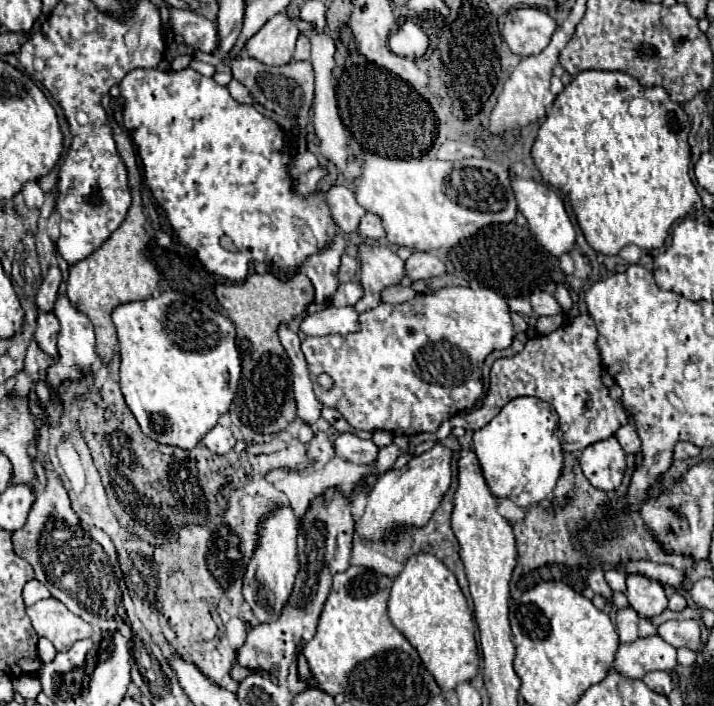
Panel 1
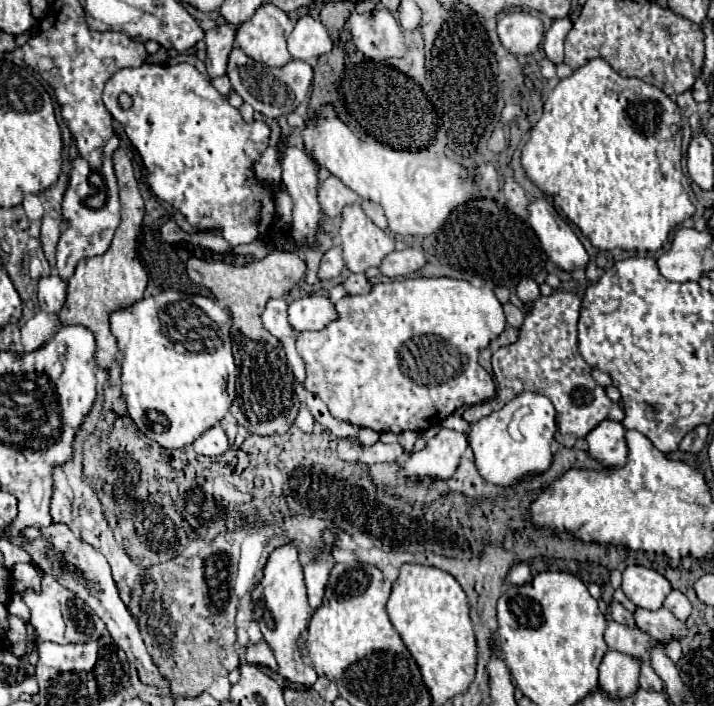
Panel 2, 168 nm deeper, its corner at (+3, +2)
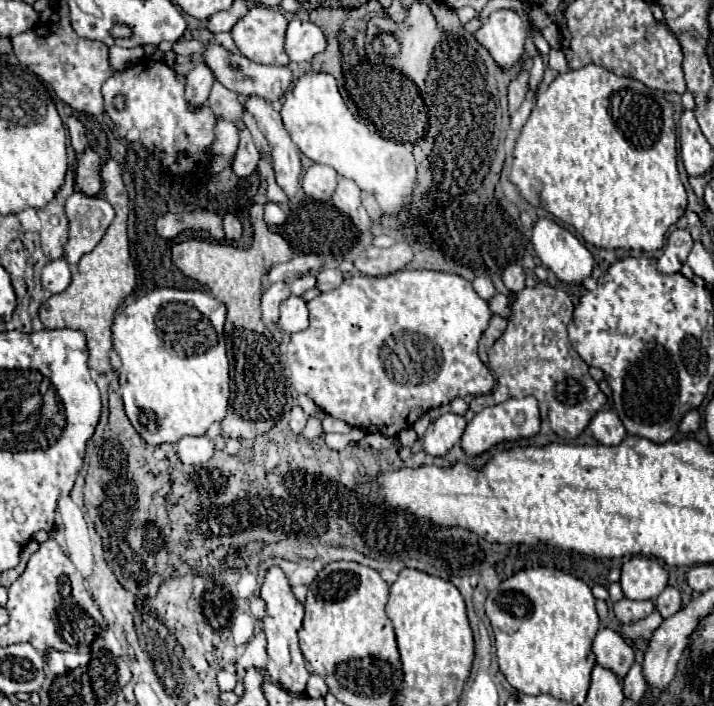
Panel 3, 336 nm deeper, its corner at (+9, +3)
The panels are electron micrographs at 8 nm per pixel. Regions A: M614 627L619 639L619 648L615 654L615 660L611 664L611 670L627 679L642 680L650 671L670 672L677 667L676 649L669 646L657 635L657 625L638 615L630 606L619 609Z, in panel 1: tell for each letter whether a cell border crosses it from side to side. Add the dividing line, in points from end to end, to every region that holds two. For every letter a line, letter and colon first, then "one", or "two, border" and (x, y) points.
A: two, border (656, 634), (639, 638), (633, 642), (619, 644)

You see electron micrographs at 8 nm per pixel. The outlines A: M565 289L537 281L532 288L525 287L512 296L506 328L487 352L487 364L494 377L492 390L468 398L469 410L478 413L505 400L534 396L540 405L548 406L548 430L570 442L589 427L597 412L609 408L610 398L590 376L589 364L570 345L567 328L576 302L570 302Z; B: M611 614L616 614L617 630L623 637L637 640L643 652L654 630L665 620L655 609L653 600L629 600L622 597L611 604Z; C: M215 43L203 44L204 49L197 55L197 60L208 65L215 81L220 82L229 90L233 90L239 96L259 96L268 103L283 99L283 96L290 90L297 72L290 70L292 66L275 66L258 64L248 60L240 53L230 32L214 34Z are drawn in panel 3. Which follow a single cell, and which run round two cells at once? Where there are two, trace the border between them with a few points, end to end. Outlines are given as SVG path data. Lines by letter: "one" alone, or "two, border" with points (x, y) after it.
A: one
B: two, border (654, 608), (648, 615), (636, 622), (618, 623)
C: two, border (215, 43), (219, 42), (233, 53), (239, 53)

